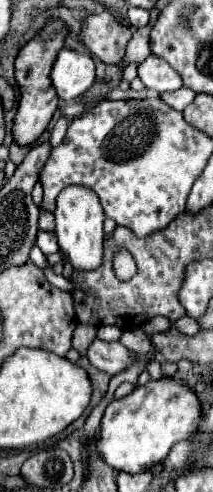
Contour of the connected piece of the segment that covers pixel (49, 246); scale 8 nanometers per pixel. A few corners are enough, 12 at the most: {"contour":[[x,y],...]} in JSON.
{"contour":[[39,231],[37,245],[43,253],[59,251],[55,231]]}

